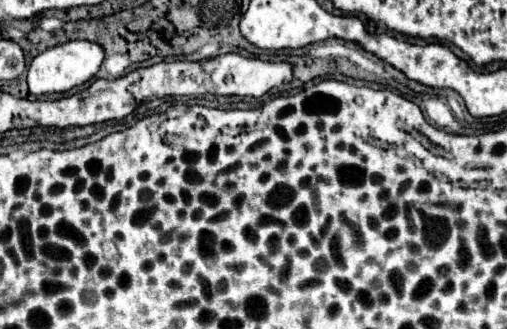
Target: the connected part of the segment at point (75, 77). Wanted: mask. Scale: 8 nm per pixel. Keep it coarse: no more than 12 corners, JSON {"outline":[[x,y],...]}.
{"outline":[[90,41],[42,51],[28,69],[32,95],[88,83],[104,51]]}

